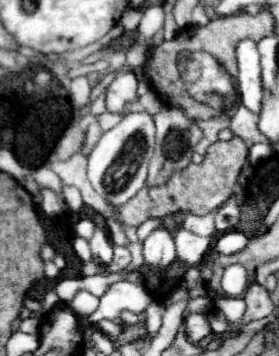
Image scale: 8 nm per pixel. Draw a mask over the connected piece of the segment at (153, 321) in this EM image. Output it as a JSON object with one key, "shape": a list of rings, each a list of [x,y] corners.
{"shape":[[[153,302],[149,308],[147,308],[147,330],[151,336],[157,336],[159,328],[161,328],[161,314],[163,314],[165,306],[159,304],[159,302]]]}

